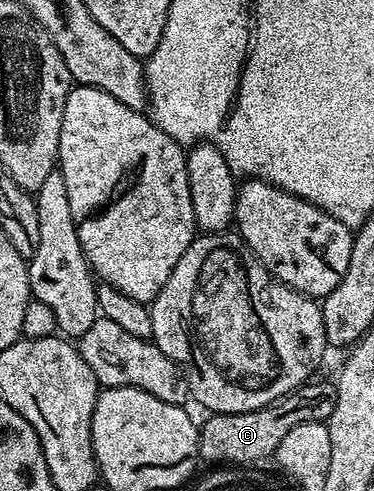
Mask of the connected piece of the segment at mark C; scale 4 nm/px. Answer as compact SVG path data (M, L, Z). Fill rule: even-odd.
M307 382L258 411L211 414L210 420L206 424L203 422L198 432L198 459L207 459L210 465L258 465L261 459L269 460L290 430L305 423L329 420L332 409L336 409L335 384L314 382Z

